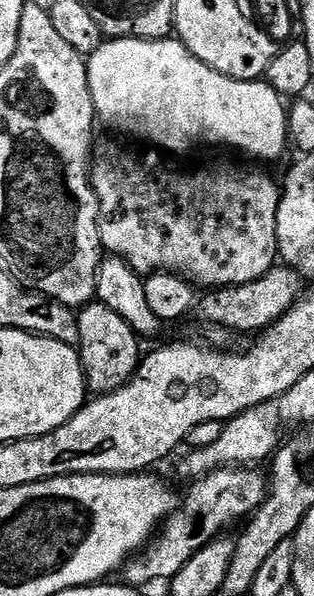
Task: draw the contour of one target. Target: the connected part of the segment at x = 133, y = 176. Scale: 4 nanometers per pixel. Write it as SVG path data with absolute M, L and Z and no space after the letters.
M111 146L103 155L94 159L89 171L91 187L99 201L99 239L108 255L125 260L135 271L144 276L156 272L176 274L184 278L196 288L222 288L225 286L240 286L253 280L261 280L265 272L277 265L279 258L279 241L277 240L277 212L281 197L280 187L267 174L259 170L238 170L235 166L215 166L212 170L191 170L188 174L174 174L171 170L158 170L151 162L142 162L131 154L126 154L119 146Z

